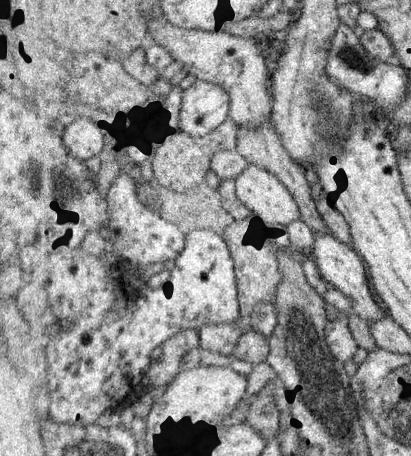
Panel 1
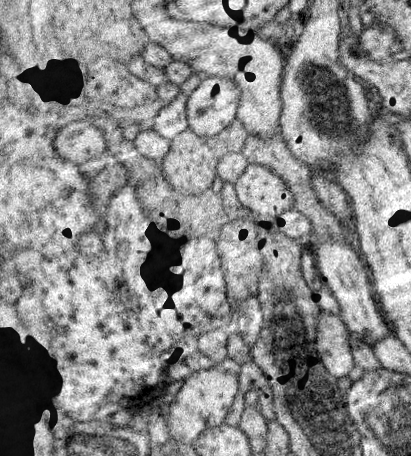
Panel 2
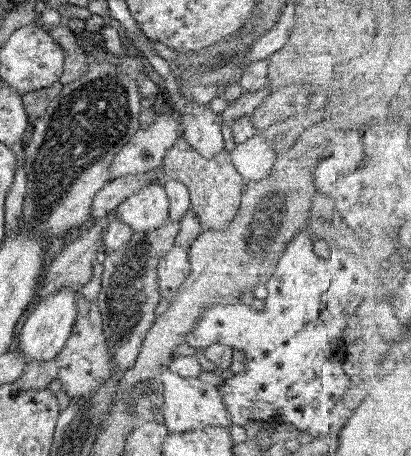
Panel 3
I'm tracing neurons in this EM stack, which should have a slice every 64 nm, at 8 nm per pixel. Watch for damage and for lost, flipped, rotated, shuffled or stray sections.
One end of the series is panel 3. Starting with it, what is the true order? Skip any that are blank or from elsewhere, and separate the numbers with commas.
3, 2, 1

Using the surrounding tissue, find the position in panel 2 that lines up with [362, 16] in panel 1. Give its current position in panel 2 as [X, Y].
[361, 12]

